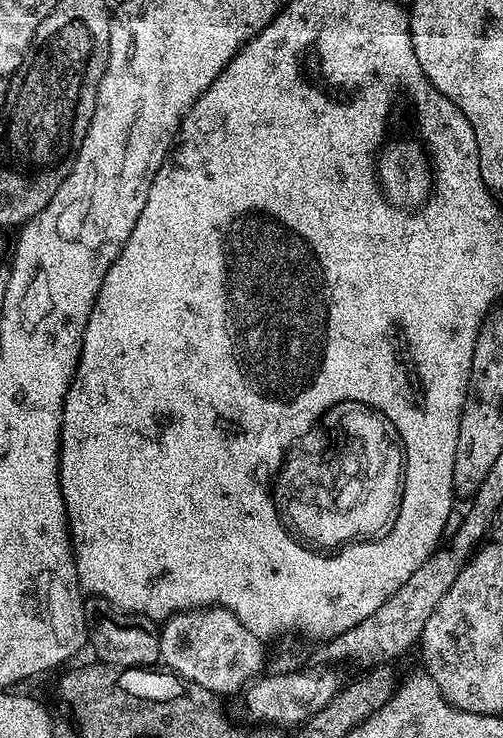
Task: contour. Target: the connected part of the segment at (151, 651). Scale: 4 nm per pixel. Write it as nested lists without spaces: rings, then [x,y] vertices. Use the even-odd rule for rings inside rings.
[[[88,596],[84,602],[84,621],[88,624],[90,648],[96,651],[95,659],[114,668],[151,668],[160,660],[160,629],[157,621],[135,612],[124,612],[98,596]]]

